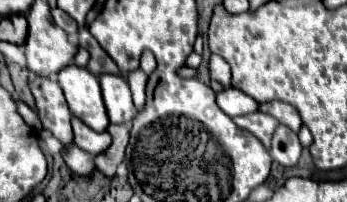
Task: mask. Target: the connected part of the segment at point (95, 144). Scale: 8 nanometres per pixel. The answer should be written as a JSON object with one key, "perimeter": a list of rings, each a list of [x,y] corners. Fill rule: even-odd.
{"perimeter":[[[71,118],[71,126],[73,126],[73,136],[75,136],[75,146],[79,146],[81,150],[85,150],[85,152],[89,152],[89,154],[93,154],[93,156],[97,156],[97,154],[101,154],[103,150],[107,150],[109,148],[109,144],[111,144],[111,136],[109,136],[109,132],[95,132],[95,130],[91,130],[89,126],[85,126],[79,118]]]}

